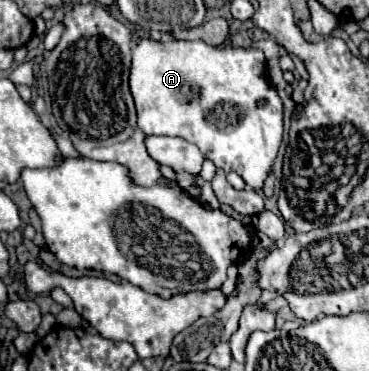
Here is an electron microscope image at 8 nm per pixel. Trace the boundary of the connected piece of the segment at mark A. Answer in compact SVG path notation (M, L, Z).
M165 33L160 41L142 39L132 49L130 91L138 113L138 127L146 135L182 137L222 167L226 173L236 171L248 187L260 191L272 169L282 141L282 101L276 89L266 81L266 59L260 49L212 47L200 40L177 40Z

